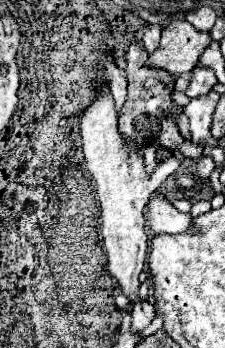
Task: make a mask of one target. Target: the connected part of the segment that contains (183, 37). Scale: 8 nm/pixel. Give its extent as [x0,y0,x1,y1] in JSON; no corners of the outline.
[149,20,209,78]

